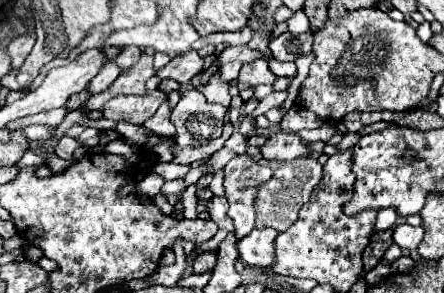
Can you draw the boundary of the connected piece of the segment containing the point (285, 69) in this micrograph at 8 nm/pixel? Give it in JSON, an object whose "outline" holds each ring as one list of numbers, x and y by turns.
{"outline":[[277,59,269,61,269,69,277,75,277,77,295,77,297,75,297,67,295,63,281,63]]}

